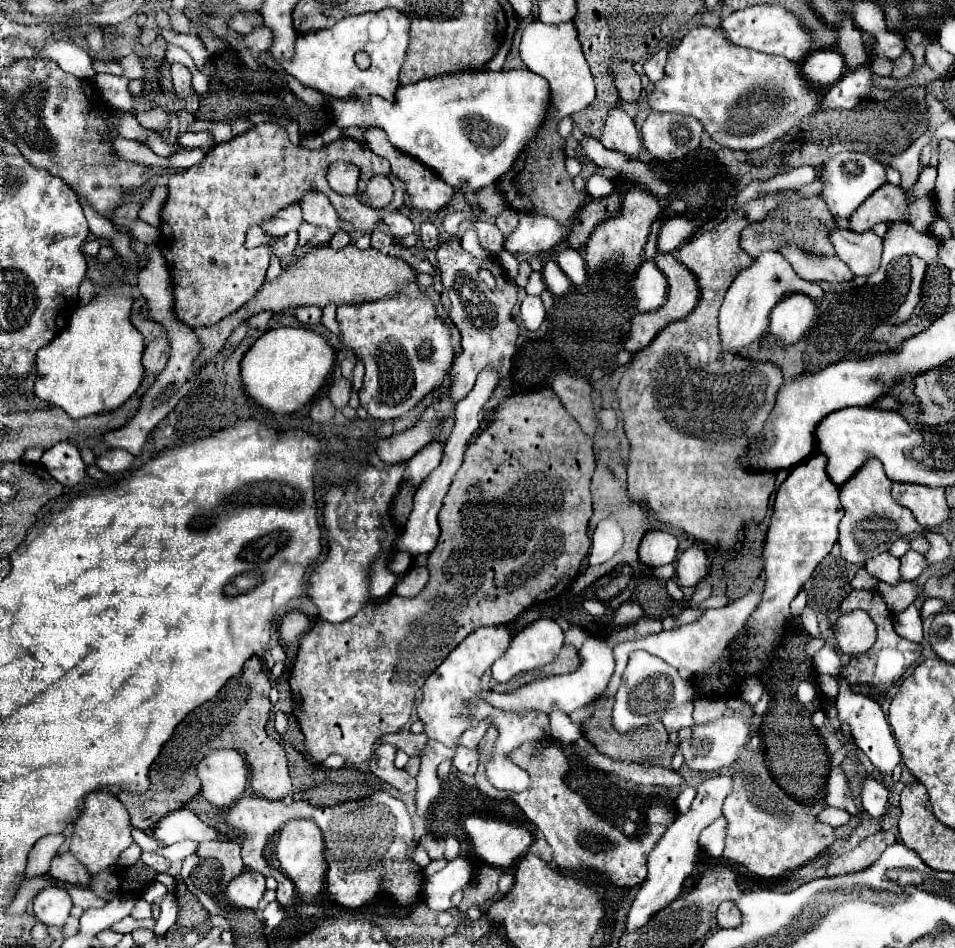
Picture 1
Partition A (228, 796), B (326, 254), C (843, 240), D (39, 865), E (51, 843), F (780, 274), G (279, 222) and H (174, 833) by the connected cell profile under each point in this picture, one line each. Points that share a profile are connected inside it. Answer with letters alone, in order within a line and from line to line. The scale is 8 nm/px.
A
B
C
D E
F
G
H

